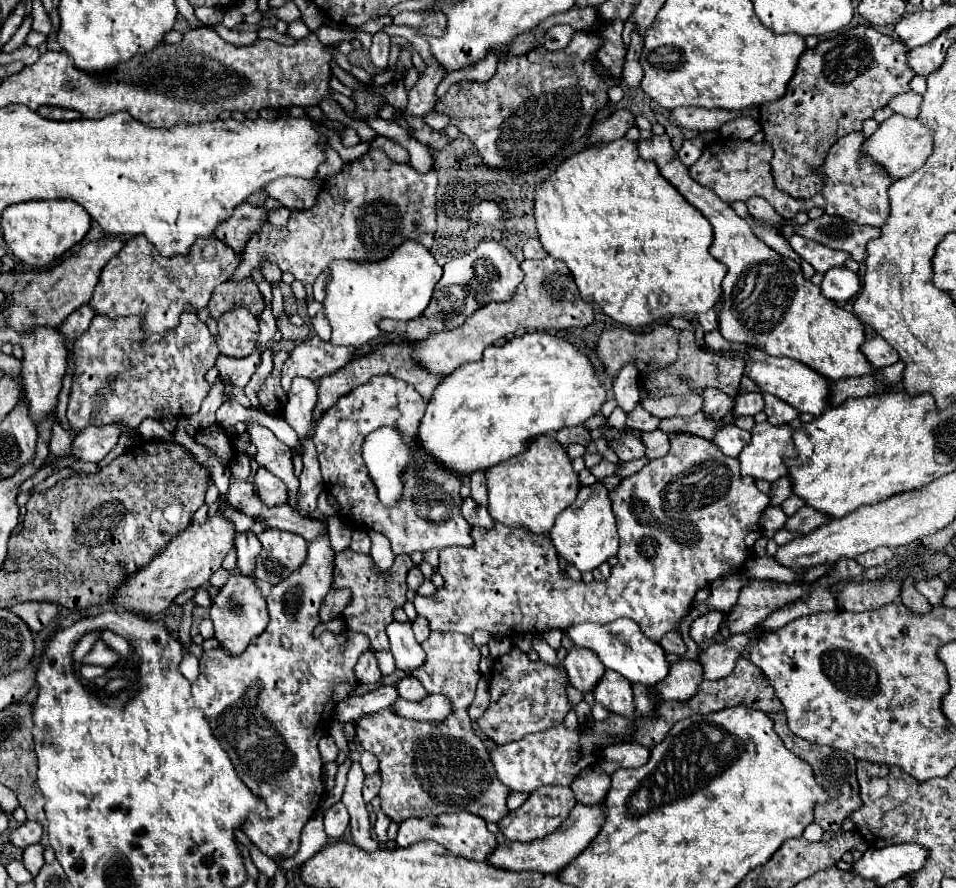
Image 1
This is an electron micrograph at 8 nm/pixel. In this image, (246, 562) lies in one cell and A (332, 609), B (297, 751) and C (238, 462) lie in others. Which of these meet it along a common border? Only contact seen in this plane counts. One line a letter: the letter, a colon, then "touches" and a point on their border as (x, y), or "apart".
A: apart
B: apart
C: apart

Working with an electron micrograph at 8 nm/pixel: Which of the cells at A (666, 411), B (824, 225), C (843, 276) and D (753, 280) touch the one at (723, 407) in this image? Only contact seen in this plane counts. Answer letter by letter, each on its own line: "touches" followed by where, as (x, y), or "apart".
A: touches (702, 400)
B: apart
C: apart
D: apart

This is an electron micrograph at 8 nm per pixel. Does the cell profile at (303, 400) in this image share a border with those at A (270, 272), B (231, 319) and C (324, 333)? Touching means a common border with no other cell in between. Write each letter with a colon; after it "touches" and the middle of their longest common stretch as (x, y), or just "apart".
A: apart
B: apart
C: apart

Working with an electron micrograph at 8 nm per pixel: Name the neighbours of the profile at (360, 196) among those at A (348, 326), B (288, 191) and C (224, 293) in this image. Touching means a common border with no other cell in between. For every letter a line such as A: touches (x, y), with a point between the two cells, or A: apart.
A: touches (384, 258)
B: touches (313, 203)
C: touches (239, 279)

